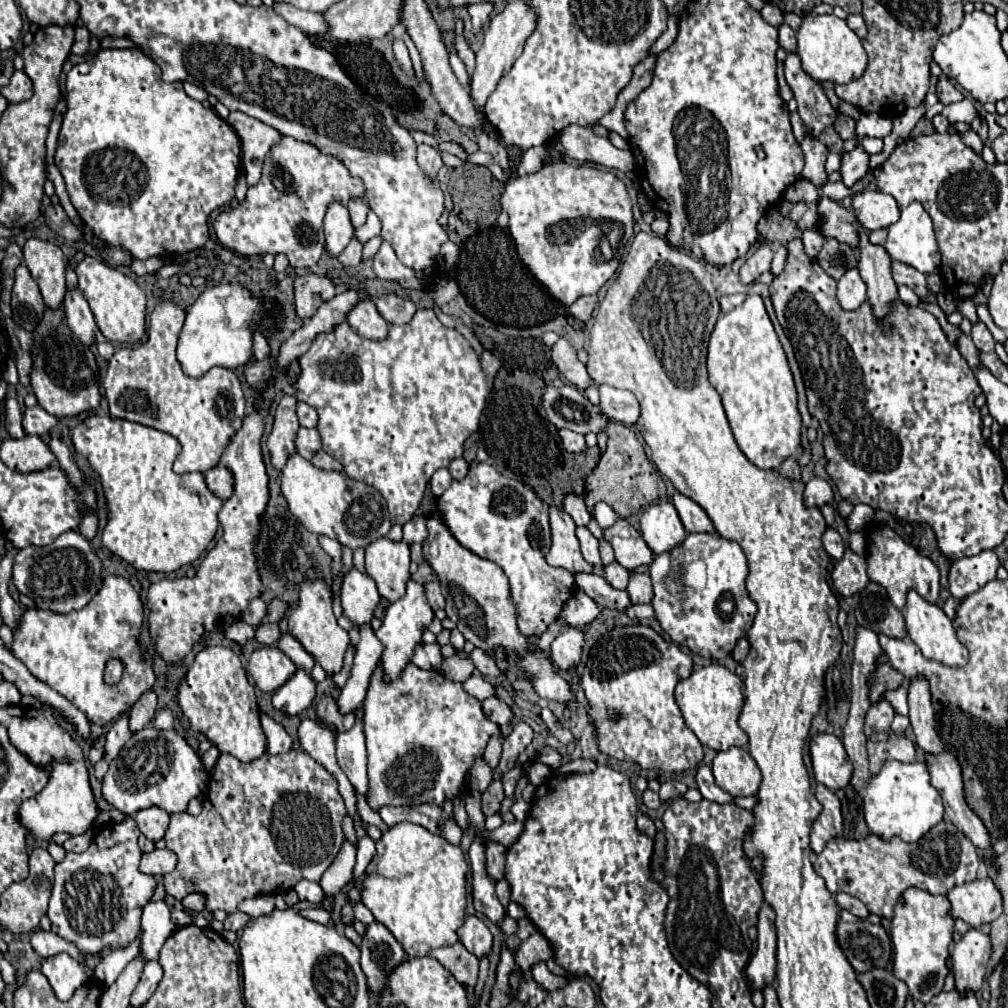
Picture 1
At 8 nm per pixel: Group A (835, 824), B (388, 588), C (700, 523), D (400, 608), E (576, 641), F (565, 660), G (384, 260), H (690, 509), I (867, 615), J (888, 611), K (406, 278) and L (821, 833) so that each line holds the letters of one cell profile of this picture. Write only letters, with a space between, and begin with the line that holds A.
A L
B
C H
D
E F
G K
I J

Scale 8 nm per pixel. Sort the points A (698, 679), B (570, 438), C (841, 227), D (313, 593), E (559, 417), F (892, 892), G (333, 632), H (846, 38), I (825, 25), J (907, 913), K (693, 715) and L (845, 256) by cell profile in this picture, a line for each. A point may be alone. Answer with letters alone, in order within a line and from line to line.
A K
B
C
D G
E
F
H I
J
L

